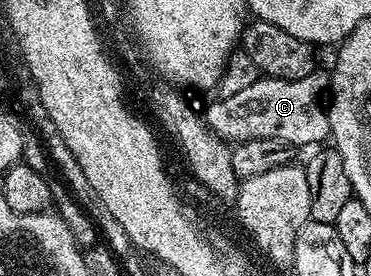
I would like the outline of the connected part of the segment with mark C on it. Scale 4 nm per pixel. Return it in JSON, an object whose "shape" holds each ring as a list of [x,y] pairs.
{"shape":[[[317,68],[305,78],[274,79],[261,76],[233,97],[213,99],[214,102],[202,115],[212,132],[226,142],[264,142],[264,139],[270,138],[292,146],[318,146],[331,135],[327,111],[318,98],[330,83],[331,73],[323,68]]]}

